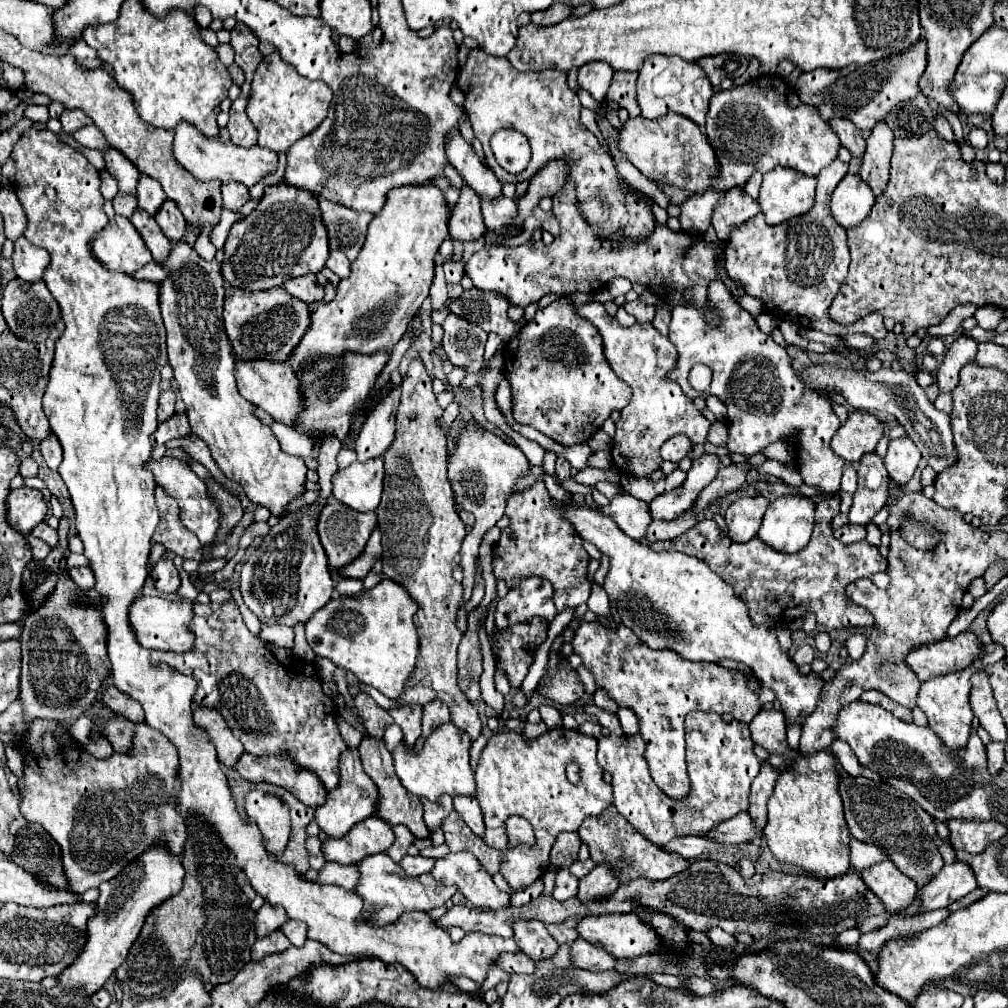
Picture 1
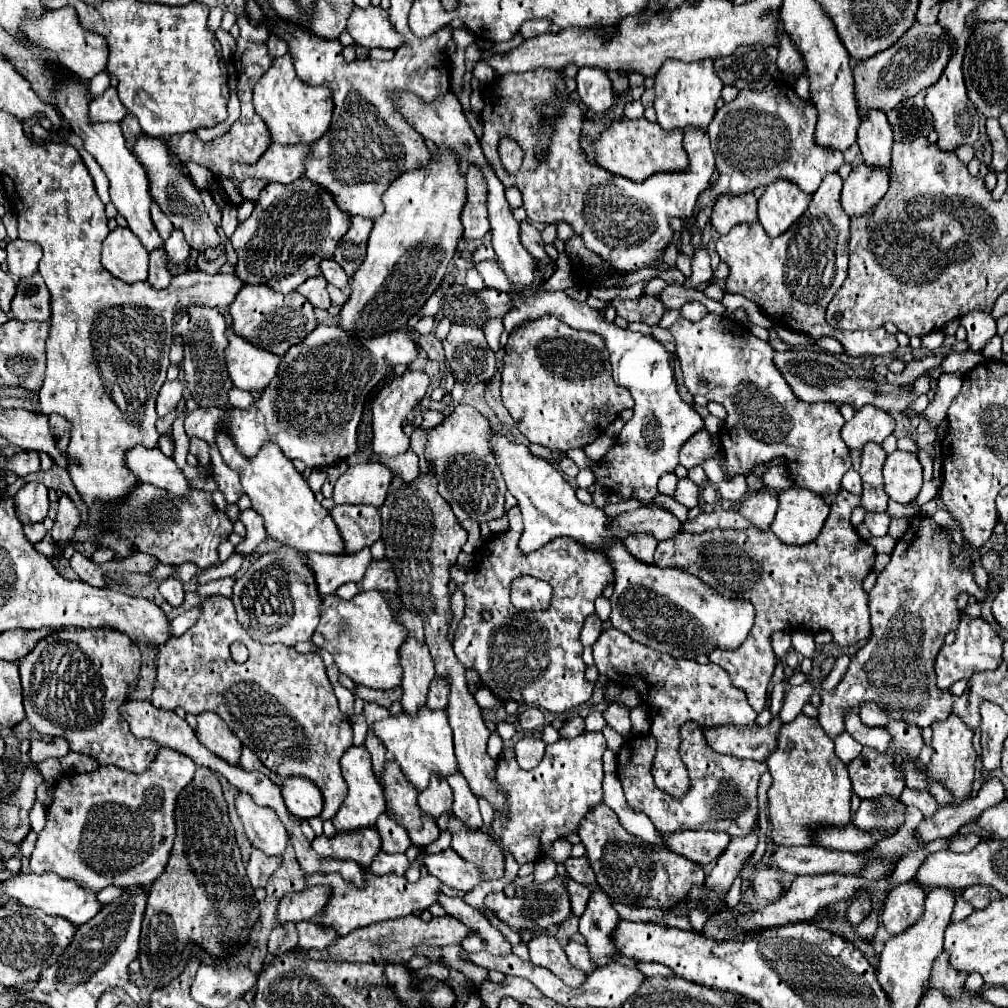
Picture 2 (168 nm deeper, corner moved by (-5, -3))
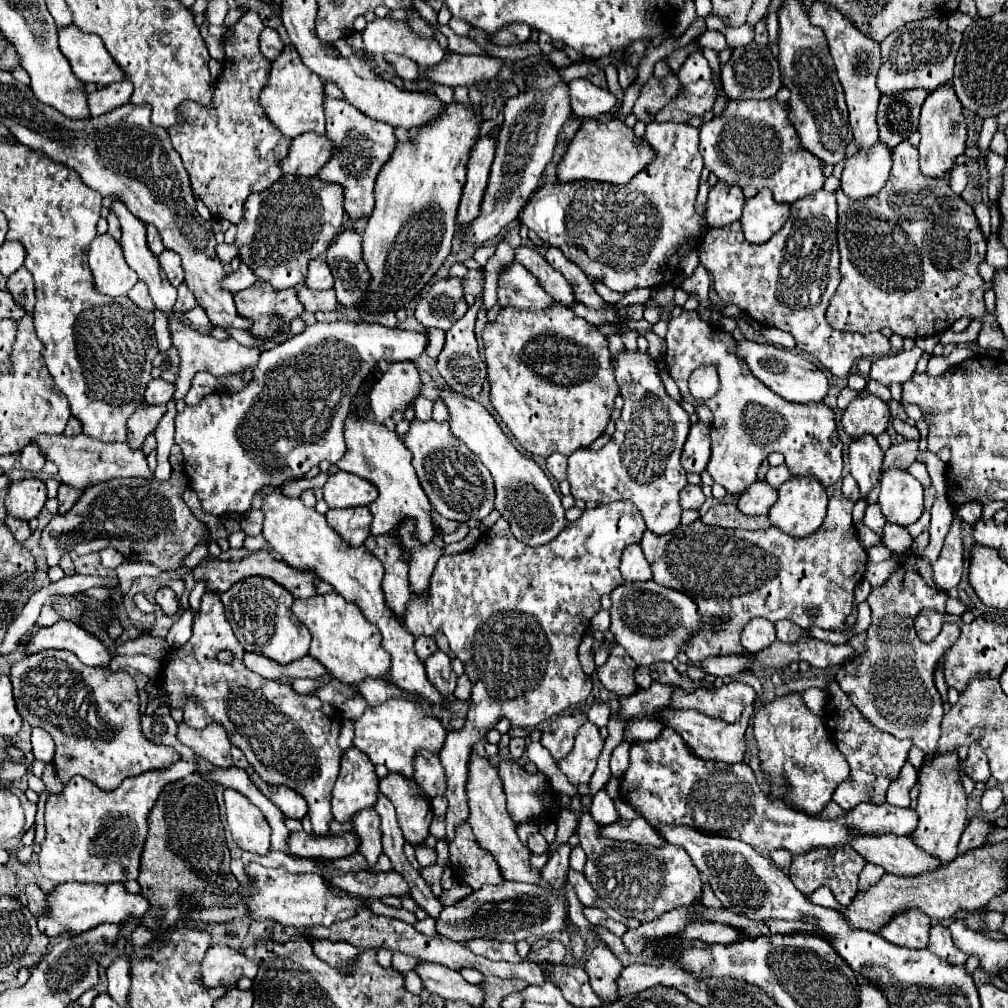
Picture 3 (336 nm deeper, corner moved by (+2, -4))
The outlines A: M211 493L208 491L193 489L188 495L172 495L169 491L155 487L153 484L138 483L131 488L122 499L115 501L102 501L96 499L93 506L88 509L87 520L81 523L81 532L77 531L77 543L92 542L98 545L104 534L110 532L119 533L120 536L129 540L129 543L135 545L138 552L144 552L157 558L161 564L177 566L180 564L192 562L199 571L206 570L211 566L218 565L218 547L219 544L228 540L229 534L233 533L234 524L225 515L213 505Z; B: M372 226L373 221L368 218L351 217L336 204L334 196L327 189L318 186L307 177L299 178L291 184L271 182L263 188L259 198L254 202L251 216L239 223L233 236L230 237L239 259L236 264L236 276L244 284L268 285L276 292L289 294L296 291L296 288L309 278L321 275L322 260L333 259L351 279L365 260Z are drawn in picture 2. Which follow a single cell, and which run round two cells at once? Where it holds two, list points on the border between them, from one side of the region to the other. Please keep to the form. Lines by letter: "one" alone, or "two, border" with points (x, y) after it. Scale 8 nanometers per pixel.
A: one
B: two, border (352, 217), (350, 225), (336, 244), (332, 258)

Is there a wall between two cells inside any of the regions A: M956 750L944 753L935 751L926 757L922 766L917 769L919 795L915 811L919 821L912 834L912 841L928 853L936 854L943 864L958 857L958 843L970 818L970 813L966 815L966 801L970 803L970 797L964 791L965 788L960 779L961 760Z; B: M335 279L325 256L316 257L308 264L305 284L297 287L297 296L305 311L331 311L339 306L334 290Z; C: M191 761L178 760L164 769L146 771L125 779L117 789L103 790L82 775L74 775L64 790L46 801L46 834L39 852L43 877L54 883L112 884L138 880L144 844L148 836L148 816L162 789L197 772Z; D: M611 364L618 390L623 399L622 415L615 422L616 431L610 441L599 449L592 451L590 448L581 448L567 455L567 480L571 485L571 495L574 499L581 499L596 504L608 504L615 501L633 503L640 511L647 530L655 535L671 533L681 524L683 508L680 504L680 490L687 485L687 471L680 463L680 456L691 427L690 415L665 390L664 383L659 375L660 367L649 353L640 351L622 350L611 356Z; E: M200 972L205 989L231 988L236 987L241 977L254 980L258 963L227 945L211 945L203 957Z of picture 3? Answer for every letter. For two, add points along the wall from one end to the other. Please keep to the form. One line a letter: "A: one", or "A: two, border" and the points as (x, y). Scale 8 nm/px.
A: one
B: two, border (305, 285), (318, 290), (333, 288)
C: one
D: one
E: one

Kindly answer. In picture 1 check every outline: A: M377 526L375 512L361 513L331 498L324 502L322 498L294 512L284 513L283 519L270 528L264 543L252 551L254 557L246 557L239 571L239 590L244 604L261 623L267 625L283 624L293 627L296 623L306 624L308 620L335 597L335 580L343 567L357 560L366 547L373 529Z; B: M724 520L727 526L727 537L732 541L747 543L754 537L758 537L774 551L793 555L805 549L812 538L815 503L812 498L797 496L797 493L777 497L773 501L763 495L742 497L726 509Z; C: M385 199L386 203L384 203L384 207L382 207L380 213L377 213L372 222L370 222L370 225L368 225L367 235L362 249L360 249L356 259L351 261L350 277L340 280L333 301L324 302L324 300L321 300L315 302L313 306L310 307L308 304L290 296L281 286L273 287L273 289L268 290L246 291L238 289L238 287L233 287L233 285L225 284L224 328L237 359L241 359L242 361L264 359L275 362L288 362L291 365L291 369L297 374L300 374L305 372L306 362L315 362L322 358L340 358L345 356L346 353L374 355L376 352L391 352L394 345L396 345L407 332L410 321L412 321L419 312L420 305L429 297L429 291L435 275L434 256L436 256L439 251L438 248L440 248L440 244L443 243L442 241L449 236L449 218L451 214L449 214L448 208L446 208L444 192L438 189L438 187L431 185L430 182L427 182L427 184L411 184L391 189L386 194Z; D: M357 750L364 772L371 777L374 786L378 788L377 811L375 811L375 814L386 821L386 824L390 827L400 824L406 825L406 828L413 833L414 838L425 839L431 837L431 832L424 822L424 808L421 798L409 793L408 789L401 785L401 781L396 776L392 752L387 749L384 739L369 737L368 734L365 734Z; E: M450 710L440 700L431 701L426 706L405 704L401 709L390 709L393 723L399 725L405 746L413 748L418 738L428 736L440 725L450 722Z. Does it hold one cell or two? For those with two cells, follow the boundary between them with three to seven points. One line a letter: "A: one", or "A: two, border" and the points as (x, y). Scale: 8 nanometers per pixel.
A: two, border (326, 503), (317, 518), (316, 530), (326, 555), (328, 568), (334, 576)
B: two, border (771, 501), (763, 512), (760, 526), (756, 533), (757, 536)
C: two, border (310, 307), (308, 328), (293, 347), (287, 361)
D: one
E: two, border (423, 706), (420, 721), (421, 736)

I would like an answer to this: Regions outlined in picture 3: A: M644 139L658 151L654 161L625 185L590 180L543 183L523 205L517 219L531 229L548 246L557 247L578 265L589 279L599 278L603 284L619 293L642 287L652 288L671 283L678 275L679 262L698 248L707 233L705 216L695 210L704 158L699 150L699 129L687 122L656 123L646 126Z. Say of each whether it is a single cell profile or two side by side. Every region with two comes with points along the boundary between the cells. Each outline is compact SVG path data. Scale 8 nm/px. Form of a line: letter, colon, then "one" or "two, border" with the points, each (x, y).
A: one

